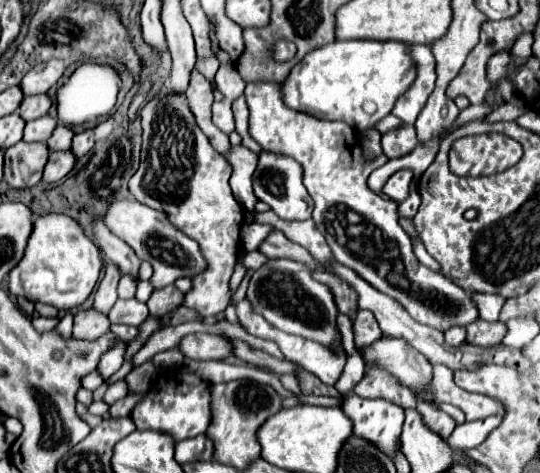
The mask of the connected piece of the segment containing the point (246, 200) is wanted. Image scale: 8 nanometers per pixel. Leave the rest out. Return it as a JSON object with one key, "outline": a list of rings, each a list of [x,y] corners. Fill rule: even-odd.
{"outline":[[[238,144],[238,146],[230,146],[230,150],[224,152],[224,158],[232,166],[230,186],[232,186],[236,200],[248,212],[252,212],[254,204],[256,204],[256,196],[252,192],[252,174],[256,170],[258,156],[254,152],[250,152],[248,148],[244,148],[242,144]]]}

